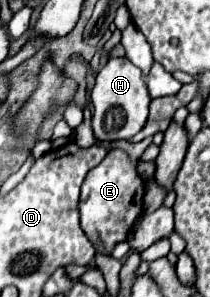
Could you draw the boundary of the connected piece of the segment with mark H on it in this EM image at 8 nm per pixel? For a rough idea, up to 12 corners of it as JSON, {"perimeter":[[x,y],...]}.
{"perimeter":[[112,57],[91,90],[93,134],[127,140],[147,122],[143,74]]}

